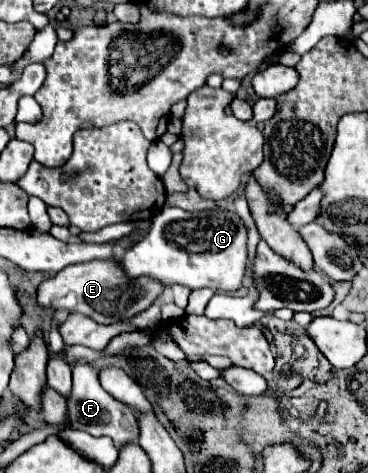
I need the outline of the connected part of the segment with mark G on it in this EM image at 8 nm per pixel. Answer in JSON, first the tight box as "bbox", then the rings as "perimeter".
{"bbox":[121,206,247,292],"perimeter":[[[165,206],[155,218],[149,234],[125,252],[121,266],[129,276],[153,276],[165,286],[183,284],[191,290],[213,288],[235,292],[247,270],[247,226],[235,210],[217,208],[207,212],[185,212]]]}

